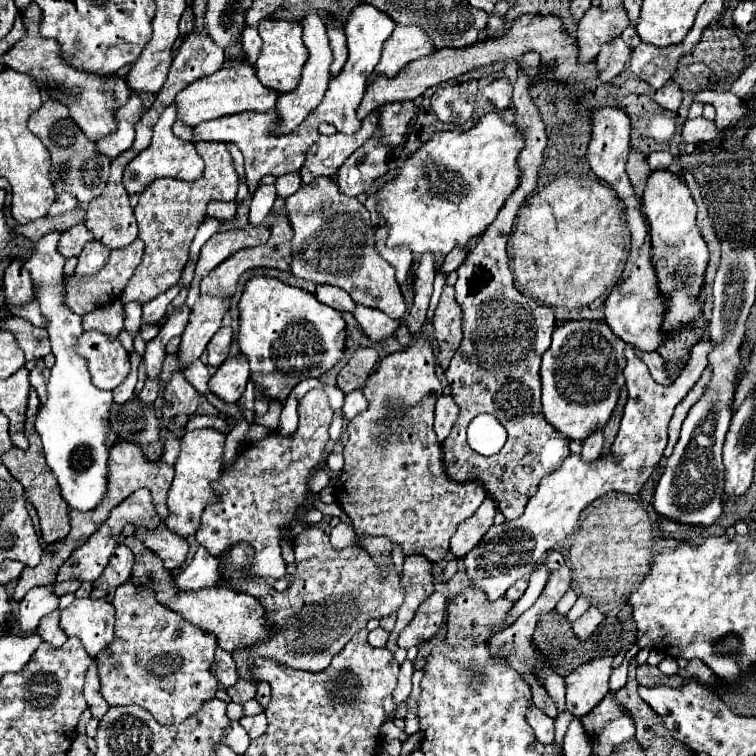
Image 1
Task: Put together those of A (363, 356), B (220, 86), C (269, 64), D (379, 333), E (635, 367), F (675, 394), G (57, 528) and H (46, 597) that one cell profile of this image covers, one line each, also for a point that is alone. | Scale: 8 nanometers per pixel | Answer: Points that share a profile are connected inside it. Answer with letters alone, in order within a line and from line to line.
A
B
C
D
E F
G
H

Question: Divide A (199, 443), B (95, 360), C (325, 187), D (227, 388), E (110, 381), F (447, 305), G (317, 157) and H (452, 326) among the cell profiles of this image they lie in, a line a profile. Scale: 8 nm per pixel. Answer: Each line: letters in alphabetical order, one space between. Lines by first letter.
A
B E
C
D
F H
G

